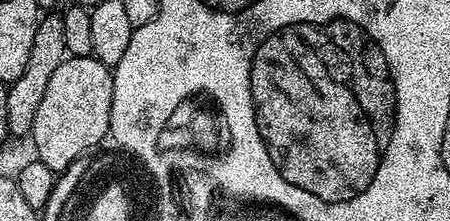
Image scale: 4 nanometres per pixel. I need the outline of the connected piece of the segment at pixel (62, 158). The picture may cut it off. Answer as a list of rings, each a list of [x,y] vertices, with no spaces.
[[[66,57],[64,62],[55,68],[51,81],[47,84],[47,92],[43,92],[43,100],[35,112],[35,120],[31,131],[33,146],[37,149],[36,161],[47,164],[55,172],[62,172],[79,157],[88,155],[92,146],[100,144],[109,134],[111,120],[111,96],[113,95],[113,71],[103,65],[95,57],[75,58]]]

